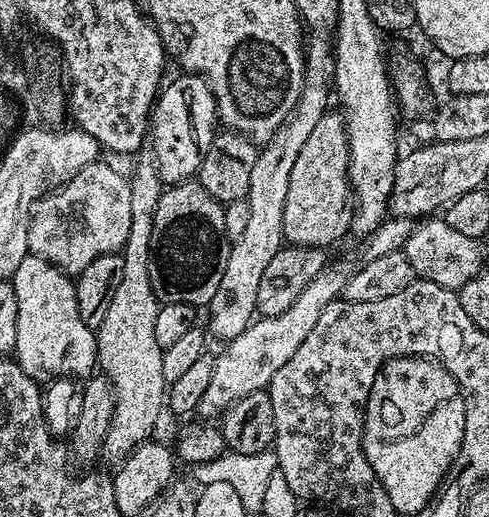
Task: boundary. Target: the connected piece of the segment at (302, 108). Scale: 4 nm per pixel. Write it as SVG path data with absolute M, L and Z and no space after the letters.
M312 35L312 40L308 39L303 53L303 89L301 98L297 98L295 108L287 116L287 121L275 131L273 138L269 138L266 144L258 149L253 171L249 177L249 190L247 191L247 205L249 206L249 222L245 226L245 231L241 233L241 238L230 241L231 249L229 258L225 262L225 274L221 274L221 282L217 286L217 294L213 294L209 311L211 311L211 332L220 342L226 342L237 338L250 326L251 321L257 316L257 289L261 282L261 277L265 275L265 266L269 266L269 258L277 254L279 249L284 247L283 223L285 222L285 194L289 194L289 174L293 174L293 166L297 162L297 154L301 154L301 146L305 146L305 138L309 138L309 130L317 126L317 122L323 117L323 113L328 111L327 95L330 97L333 92L335 82L335 54L330 43L327 44L322 35Z

